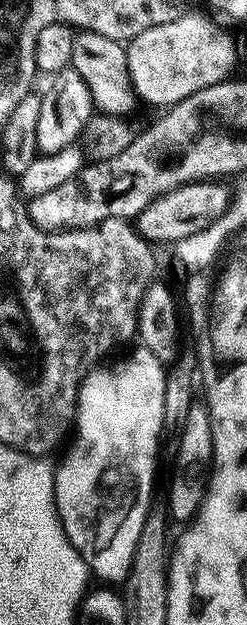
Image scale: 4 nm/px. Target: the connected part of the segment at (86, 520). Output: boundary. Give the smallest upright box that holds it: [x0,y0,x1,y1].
[54,346,167,582]

